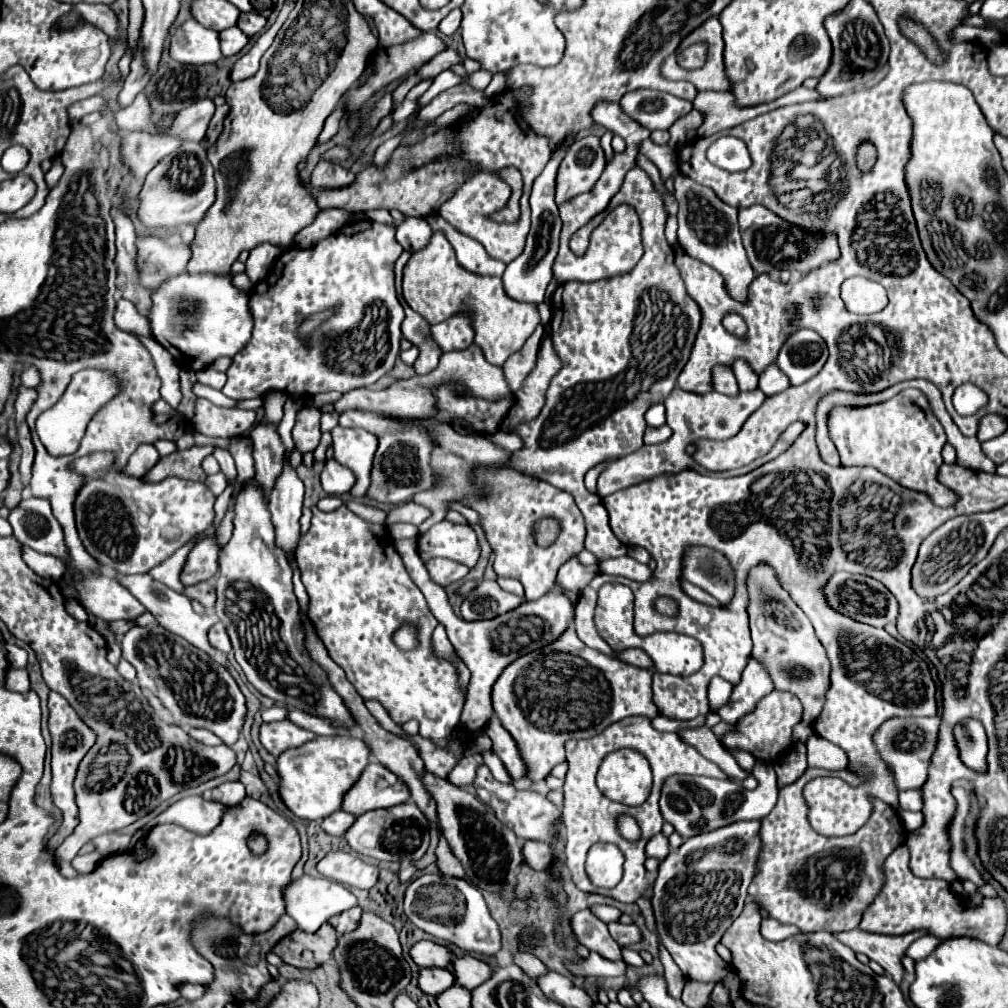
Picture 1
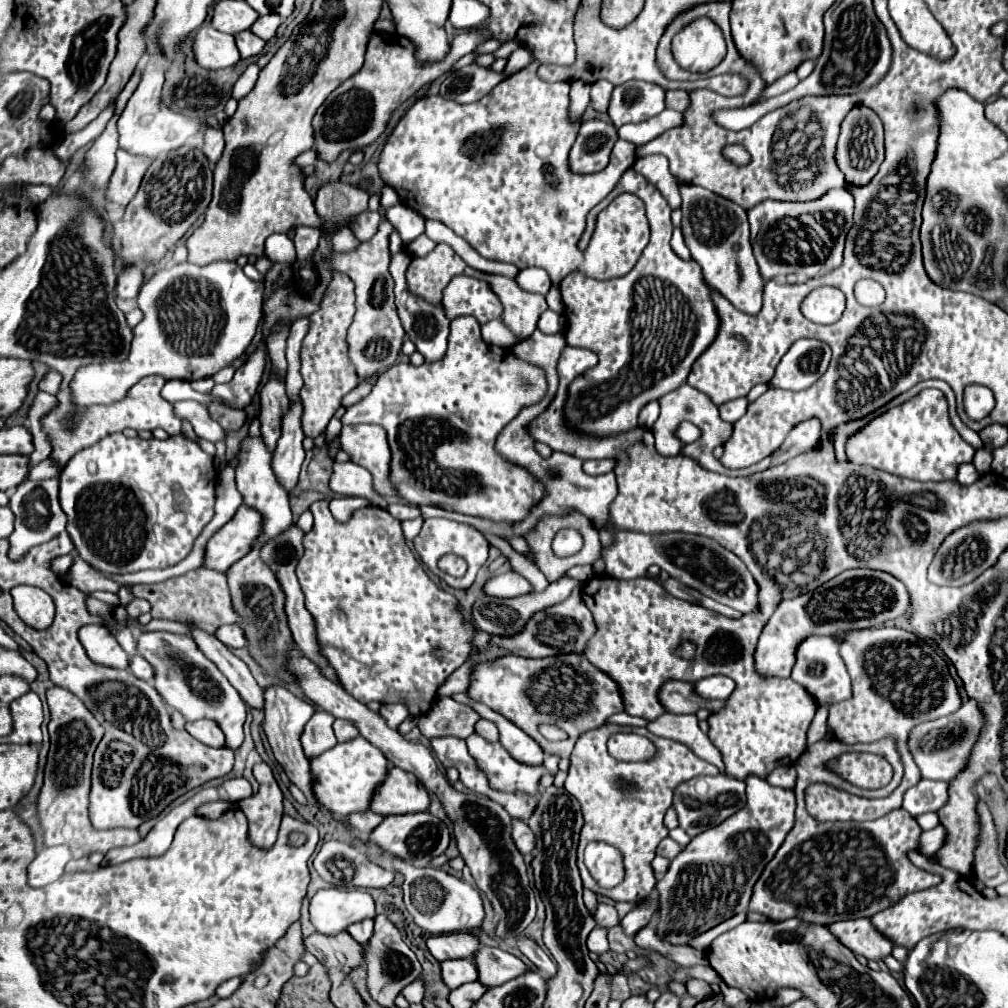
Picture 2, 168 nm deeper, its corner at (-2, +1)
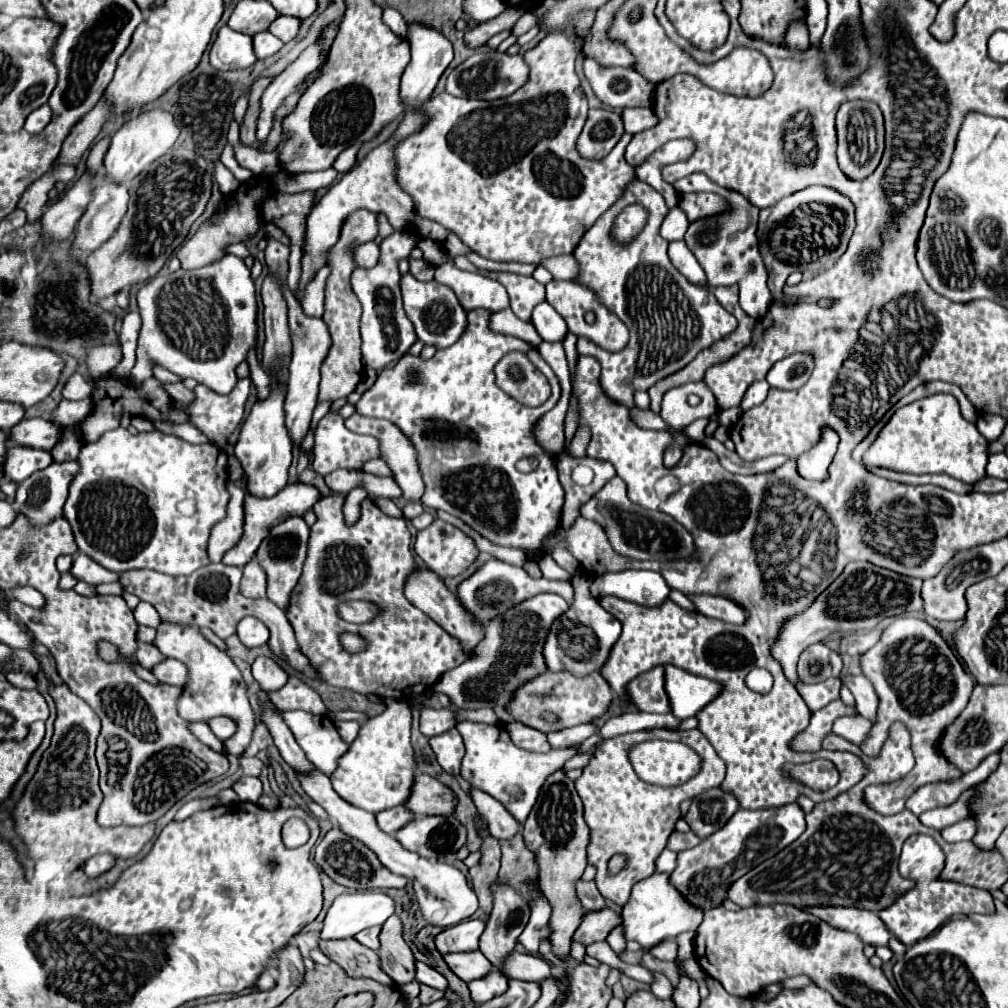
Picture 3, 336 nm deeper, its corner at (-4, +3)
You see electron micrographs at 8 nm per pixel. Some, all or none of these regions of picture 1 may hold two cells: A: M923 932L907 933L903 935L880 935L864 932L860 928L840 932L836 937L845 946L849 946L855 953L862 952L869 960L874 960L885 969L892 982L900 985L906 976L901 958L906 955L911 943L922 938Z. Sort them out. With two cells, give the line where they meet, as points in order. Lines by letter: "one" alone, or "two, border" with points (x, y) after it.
A: one

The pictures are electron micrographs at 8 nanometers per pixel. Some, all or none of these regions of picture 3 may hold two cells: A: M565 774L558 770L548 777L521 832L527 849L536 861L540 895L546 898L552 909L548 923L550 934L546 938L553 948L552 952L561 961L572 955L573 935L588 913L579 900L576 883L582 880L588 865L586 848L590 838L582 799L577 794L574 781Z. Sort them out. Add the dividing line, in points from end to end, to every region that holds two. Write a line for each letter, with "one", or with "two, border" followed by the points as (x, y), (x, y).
A: one

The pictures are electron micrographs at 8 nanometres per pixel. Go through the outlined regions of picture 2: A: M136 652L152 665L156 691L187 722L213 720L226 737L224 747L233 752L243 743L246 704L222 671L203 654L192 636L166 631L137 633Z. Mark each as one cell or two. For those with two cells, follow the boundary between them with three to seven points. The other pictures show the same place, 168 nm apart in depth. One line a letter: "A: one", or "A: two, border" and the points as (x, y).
A: one

